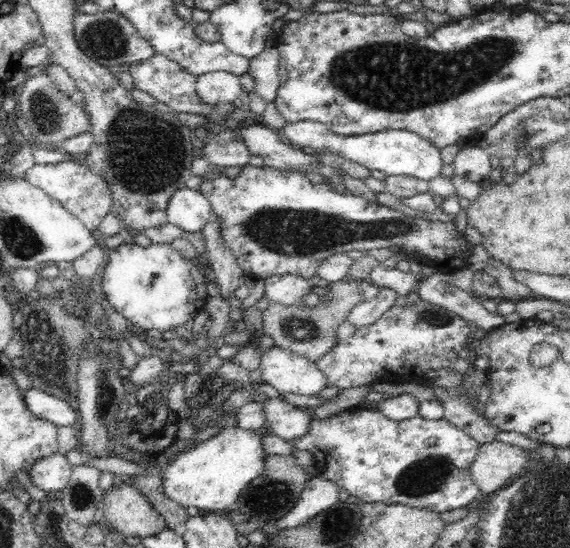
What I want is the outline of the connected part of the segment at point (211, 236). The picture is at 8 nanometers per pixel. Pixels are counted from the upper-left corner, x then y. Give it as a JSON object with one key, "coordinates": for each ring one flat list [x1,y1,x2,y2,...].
{"coordinates":[[214,213,200,230,206,242,206,250,202,257,207,267,212,270,211,276,214,277,215,285,220,288,220,298,228,301,228,297,234,295,248,277,244,275,242,268,239,268,232,250,226,247,219,222,220,219]]}

